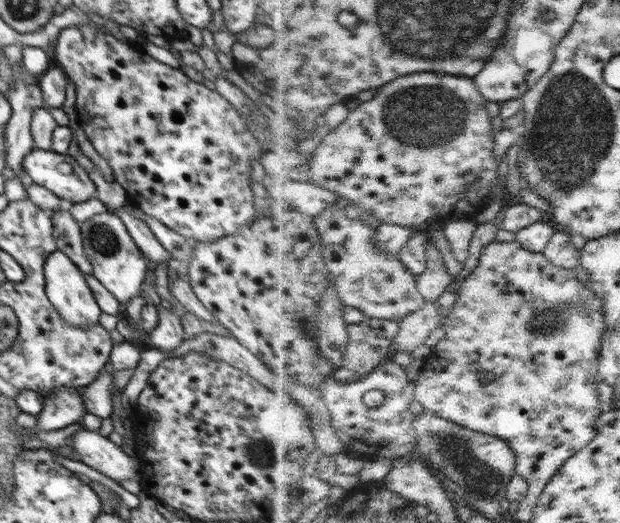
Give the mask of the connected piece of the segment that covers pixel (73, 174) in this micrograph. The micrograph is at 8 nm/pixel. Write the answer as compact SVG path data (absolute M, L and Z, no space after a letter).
M34 149L23 157L23 170L35 184L72 203L85 202L97 196L97 187L75 157Z

